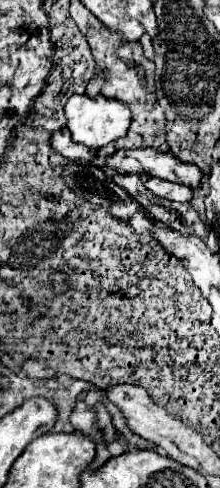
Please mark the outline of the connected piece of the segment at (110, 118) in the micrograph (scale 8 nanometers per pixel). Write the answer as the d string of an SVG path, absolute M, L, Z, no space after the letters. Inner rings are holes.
M87 94L69 98L65 106L65 118L67 118L67 130L71 132L71 140L77 144L85 144L89 150L99 150L109 142L123 138L131 124L131 112L125 104L119 104L117 100L109 100L105 96L89 98Z

